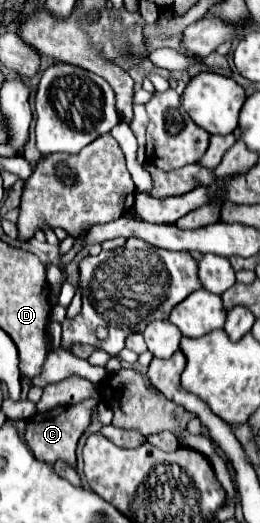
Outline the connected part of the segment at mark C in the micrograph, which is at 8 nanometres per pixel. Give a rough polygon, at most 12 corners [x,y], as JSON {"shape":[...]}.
{"shape":[[95,398],[37,412],[25,442],[37,460],[77,468]]}

